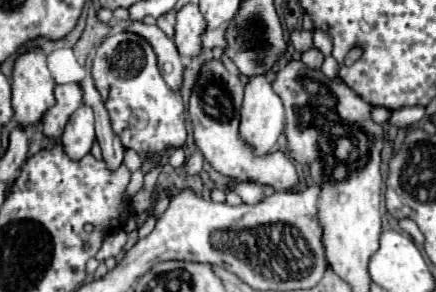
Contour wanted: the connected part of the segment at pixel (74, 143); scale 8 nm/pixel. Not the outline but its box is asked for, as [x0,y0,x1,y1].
[61,106,95,160]

